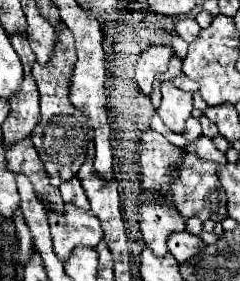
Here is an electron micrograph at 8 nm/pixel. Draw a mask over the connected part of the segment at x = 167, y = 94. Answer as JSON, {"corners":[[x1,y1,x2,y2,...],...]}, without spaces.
{"corners":[[163,82,161,84,161,92,163,92,163,100,161,100,161,106,157,108,157,114,161,116,163,124,171,132,183,134,185,120,193,112,193,104,191,104,193,94,175,88,171,82]]}

